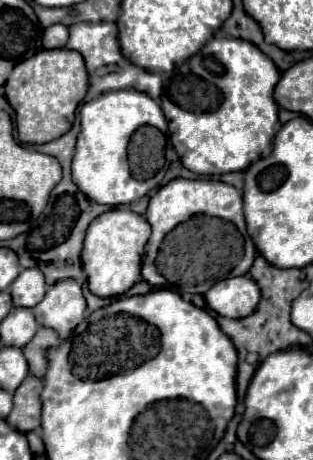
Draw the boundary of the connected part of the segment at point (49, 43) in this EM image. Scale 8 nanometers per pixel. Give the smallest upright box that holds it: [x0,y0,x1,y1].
[42,25,68,49]

